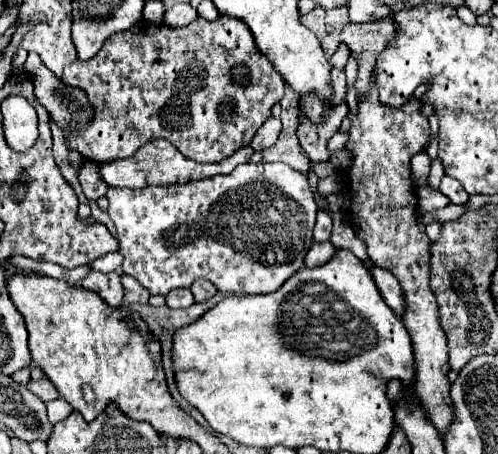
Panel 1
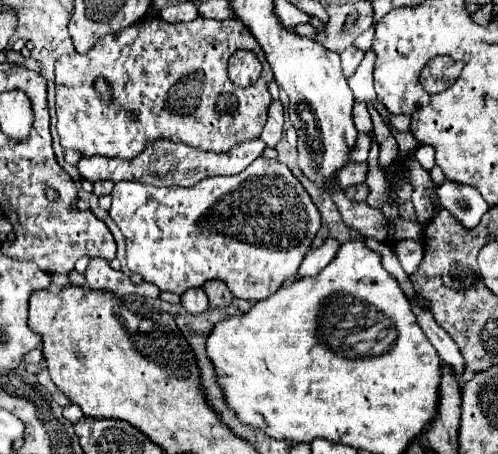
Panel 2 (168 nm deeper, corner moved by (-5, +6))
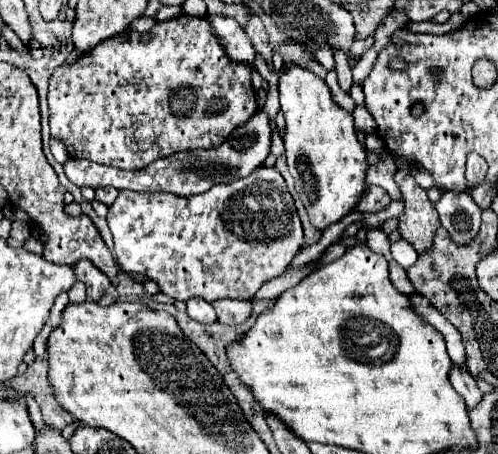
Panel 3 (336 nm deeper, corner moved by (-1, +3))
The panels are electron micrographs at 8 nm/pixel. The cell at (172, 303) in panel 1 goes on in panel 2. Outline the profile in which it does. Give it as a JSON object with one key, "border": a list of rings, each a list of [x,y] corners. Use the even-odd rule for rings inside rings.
{"border":[[[194,288],[194,290],[188,290],[182,294],[182,306],[190,312],[190,314],[200,314],[200,312],[206,312],[210,308],[208,304],[208,296],[202,288]]]}

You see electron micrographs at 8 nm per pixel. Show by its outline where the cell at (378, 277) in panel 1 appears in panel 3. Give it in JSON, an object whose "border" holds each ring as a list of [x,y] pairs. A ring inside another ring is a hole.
{"border":[[[452,365],[450,367],[450,383],[458,391],[458,395],[464,397],[468,409],[470,407],[476,407],[478,405],[478,399],[482,399],[482,391],[478,389],[476,381],[468,375],[466,369],[460,369],[458,365]]]}

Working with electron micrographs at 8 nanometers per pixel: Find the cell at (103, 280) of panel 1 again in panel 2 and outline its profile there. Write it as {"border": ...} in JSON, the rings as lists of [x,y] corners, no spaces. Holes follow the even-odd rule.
{"border":[[[92,258],[88,268],[86,268],[86,282],[88,288],[92,290],[106,290],[114,292],[116,296],[126,296],[126,294],[144,294],[146,288],[136,286],[130,282],[126,274],[120,270],[114,270],[108,260],[102,258]]]}

